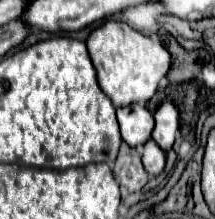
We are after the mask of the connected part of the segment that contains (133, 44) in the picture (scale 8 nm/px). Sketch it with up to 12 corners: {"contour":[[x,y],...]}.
{"contour":[[119,20],[87,38],[113,106],[145,104],[169,52]]}

